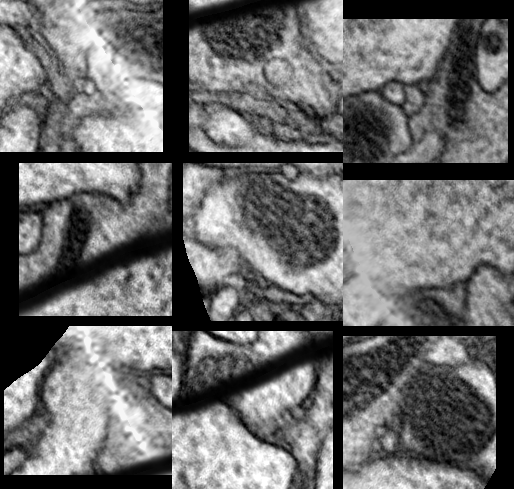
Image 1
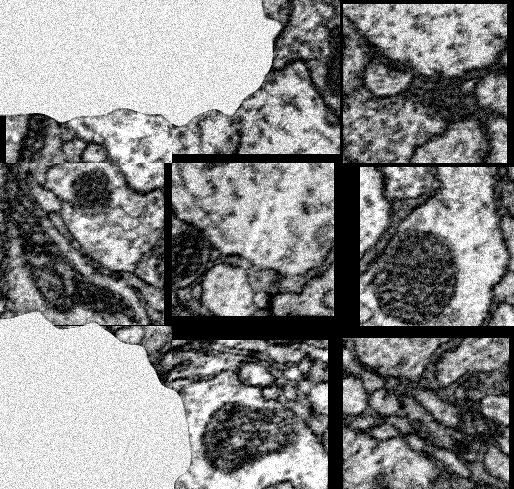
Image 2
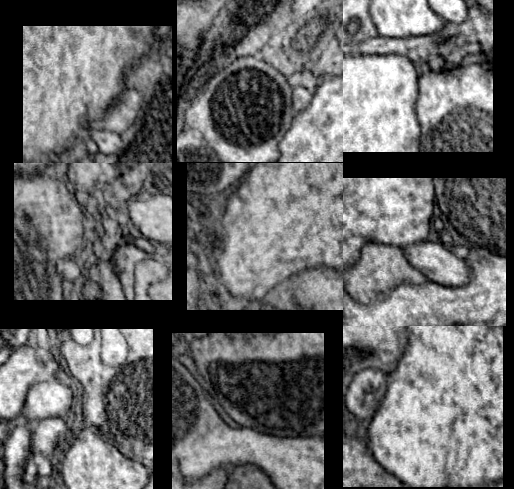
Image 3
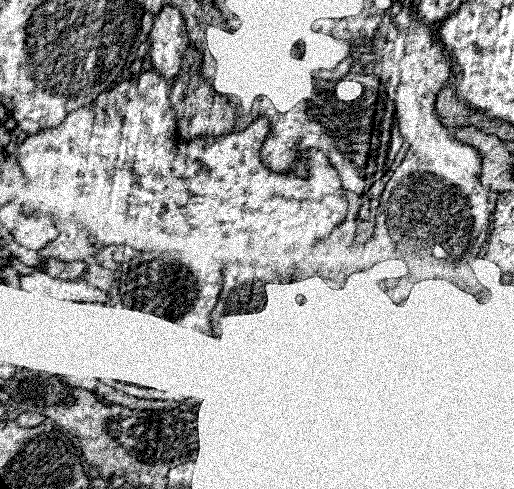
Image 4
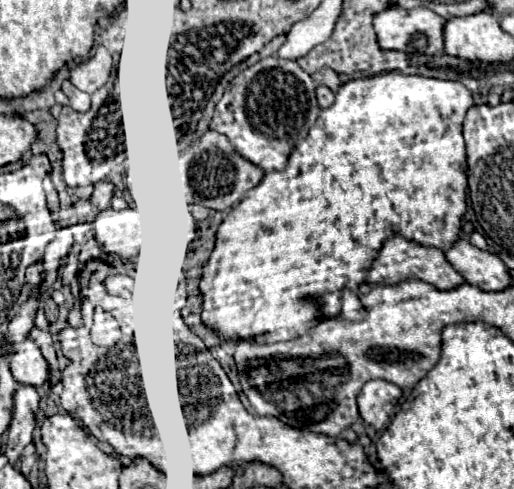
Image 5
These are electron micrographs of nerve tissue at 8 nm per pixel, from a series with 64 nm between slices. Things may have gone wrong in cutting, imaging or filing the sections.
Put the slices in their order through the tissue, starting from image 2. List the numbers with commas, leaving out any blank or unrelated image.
2, 1, 5, 4, 3

